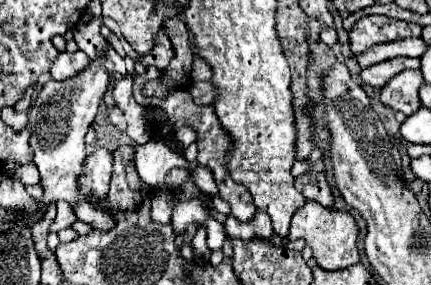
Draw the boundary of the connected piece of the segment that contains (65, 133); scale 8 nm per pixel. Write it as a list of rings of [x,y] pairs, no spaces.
[[[93,60],[81,76],[75,76],[75,80],[67,82],[55,82],[49,80],[39,96],[33,100],[31,108],[27,110],[29,114],[29,126],[31,126],[31,144],[33,144],[33,162],[39,168],[41,174],[41,186],[45,188],[45,196],[41,202],[45,206],[57,202],[57,200],[67,200],[73,204],[73,210],[79,220],[91,224],[97,230],[107,230],[113,228],[113,218],[101,210],[93,210],[87,198],[81,196],[79,192],[79,174],[85,162],[85,132],[91,126],[97,106],[107,90],[109,84],[109,72],[103,66],[103,60]]]

